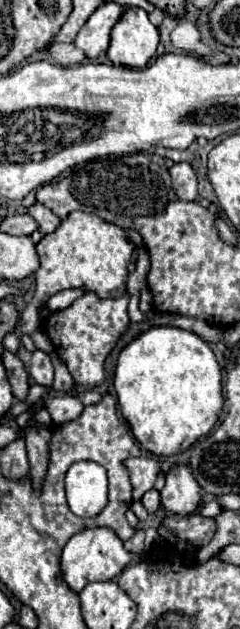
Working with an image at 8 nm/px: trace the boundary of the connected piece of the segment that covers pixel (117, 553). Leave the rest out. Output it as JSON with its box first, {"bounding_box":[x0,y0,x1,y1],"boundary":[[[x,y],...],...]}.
{"bounding_box":[62,527,132,593],"boundary":[[[88,527],[80,533],[72,535],[62,551],[62,575],[64,581],[80,593],[86,583],[90,581],[108,581],[122,573],[122,569],[128,565],[132,555],[124,549],[124,543],[110,527]]]}

